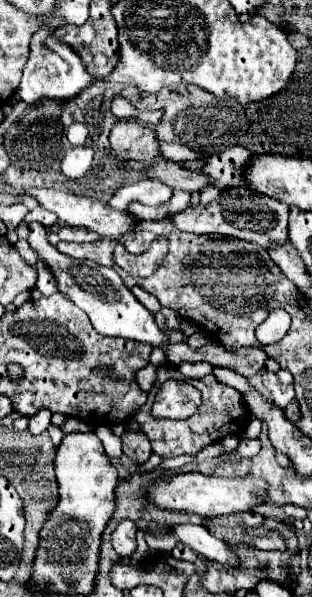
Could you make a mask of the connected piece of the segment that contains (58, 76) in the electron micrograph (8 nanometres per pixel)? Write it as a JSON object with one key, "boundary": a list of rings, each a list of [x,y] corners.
{"boundary":[[[41,24],[41,28],[37,32],[33,32],[29,48],[31,48],[29,60],[27,60],[25,68],[23,68],[21,86],[17,90],[17,94],[27,104],[35,104],[35,102],[39,102],[43,98],[49,98],[49,100],[73,100],[85,88],[89,88],[95,82],[95,78],[85,70],[85,64],[81,62],[79,54],[71,46],[65,46],[65,42],[61,42],[59,38],[53,36],[53,28],[47,28],[47,26]]]}

